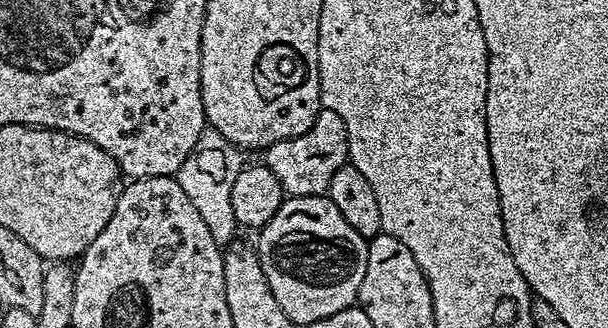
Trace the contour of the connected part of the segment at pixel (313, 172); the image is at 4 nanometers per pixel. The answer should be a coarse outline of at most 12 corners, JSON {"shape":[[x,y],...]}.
{"shape":[[337,111],[281,139],[265,164],[287,197],[324,196],[348,161]]}

